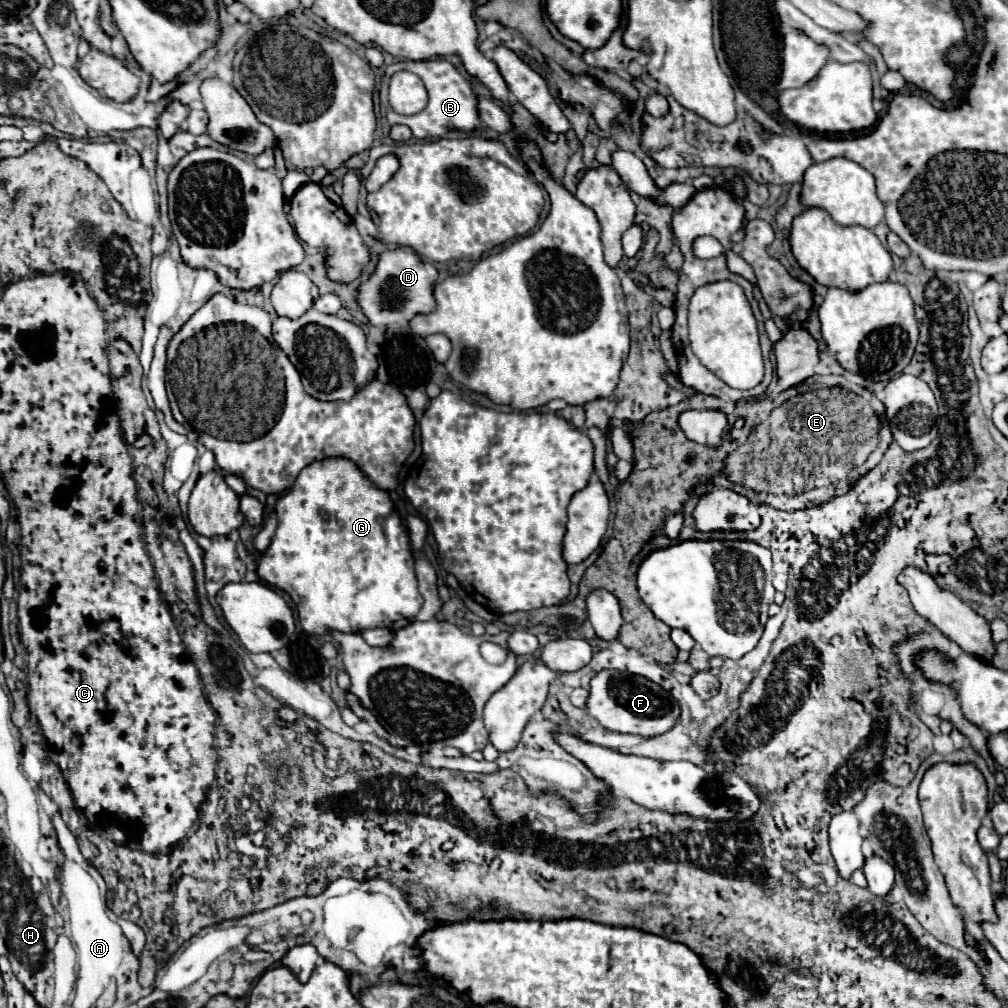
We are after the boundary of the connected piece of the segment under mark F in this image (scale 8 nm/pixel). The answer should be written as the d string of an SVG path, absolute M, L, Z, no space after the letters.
M602 670L598 672L592 682L592 696L586 700L586 710L592 718L600 722L602 728L620 734L634 734L642 738L654 738L664 734L672 724L676 724L680 716L678 702L662 690L658 684L642 678L642 676L628 676L618 670Z

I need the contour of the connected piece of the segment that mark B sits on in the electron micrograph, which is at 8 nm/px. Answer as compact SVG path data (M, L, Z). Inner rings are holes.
M404 60L404 62L396 62L390 64L384 72L382 78L382 86L380 86L380 102L386 106L386 118L388 124L404 124L412 130L412 134L420 140L428 140L428 138L440 138L450 130L460 130L460 132L472 132L476 128L480 128L480 114L478 114L478 96L472 90L472 84L456 70L454 64L450 64L448 60L420 60L420 62L412 62L412 60ZM396 70L410 70L416 72L416 76L422 78L426 90L428 90L428 106L426 110L414 114L414 116L402 116L396 114L390 104L388 104L388 82L390 76Z

